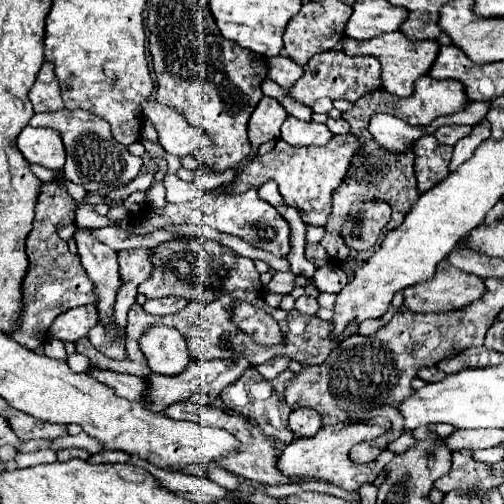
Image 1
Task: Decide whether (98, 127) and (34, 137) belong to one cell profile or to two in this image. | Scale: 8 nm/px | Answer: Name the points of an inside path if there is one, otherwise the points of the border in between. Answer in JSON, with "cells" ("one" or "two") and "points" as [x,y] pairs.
{"cells":"two","points":[[29,125],[33,126],[34,128],[51,128],[53,131],[57,131],[57,135],[61,137],[67,154],[66,163],[62,173]]}

